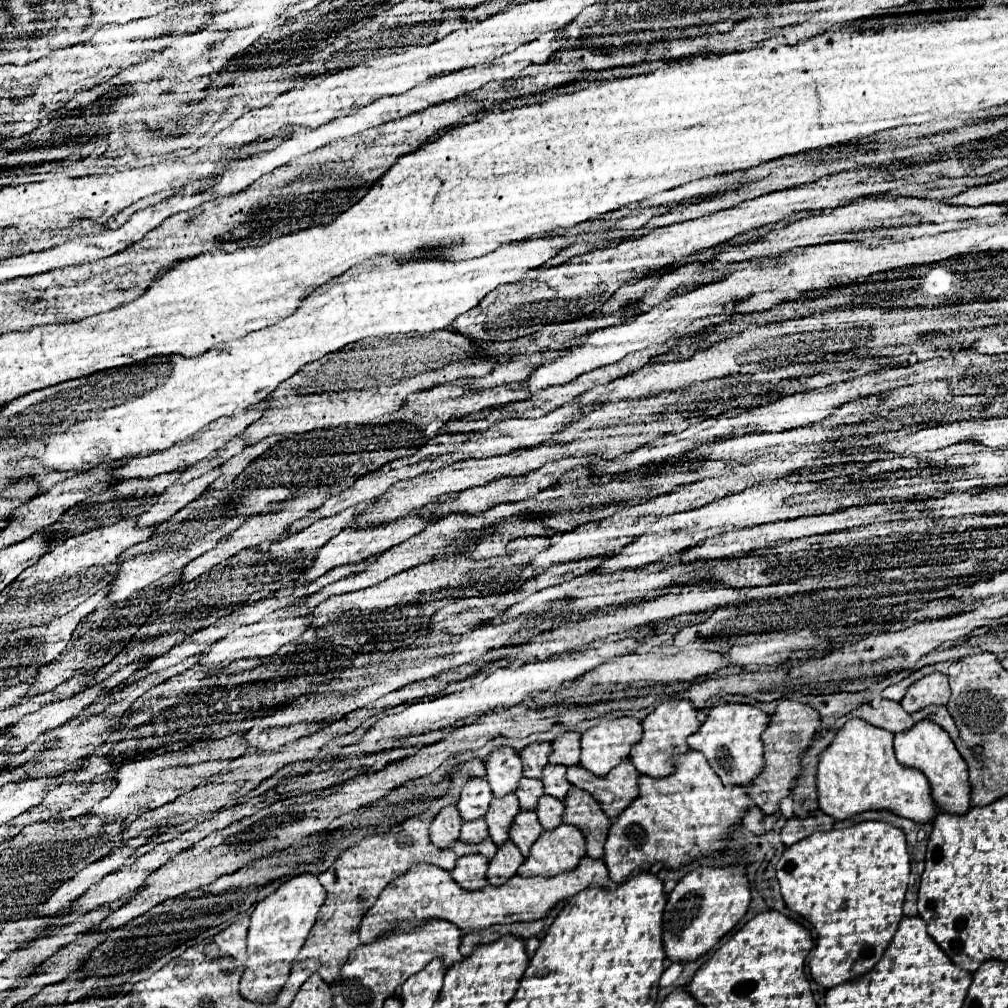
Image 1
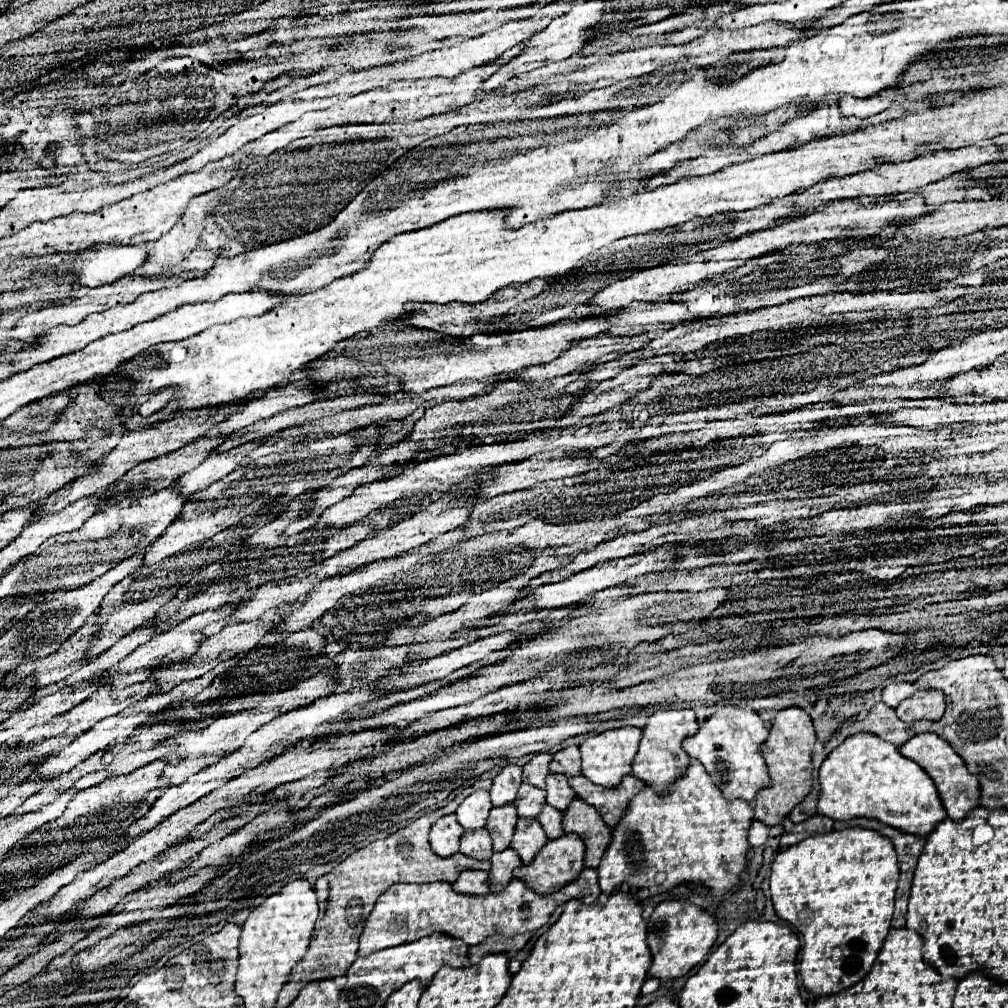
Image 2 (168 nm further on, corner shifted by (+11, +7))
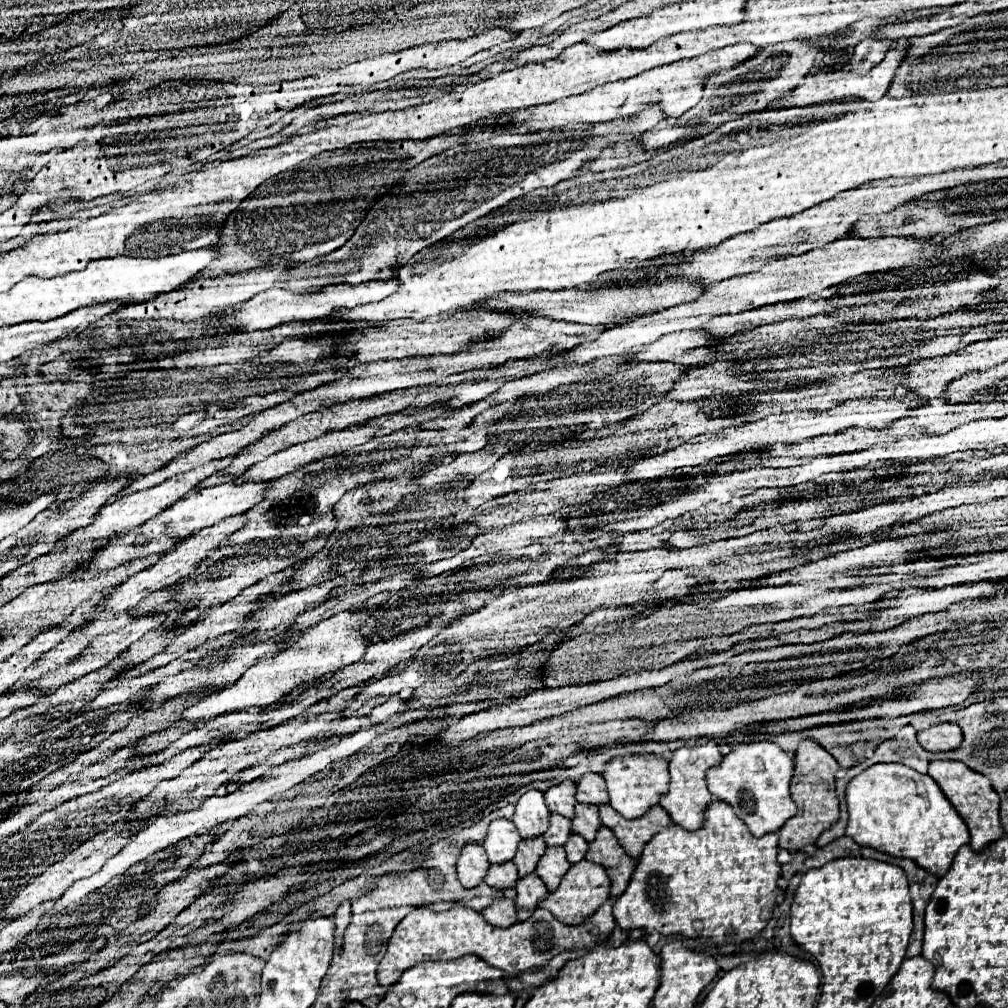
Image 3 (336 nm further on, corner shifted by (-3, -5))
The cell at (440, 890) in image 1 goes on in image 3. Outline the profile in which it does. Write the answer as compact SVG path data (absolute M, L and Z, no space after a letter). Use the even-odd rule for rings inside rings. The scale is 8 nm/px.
M609 898L599 910L595 910L583 924L561 924L549 910L537 908L525 922L515 922L509 928L497 928L485 922L485 918L463 904L451 904L449 910L433 910L433 906L411 908L411 912L397 924L389 940L387 952L379 962L377 980L389 986L399 980L401 972L425 962L425 960L455 960L465 954L475 954L487 964L505 970L507 974L519 974L525 970L535 970L545 966L555 954L571 948L591 948L595 942L609 938L615 928L615 918L611 914L613 900Z

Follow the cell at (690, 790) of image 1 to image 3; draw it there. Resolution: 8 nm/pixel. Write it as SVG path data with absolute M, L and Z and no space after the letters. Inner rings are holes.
M711 802L703 814L705 822L701 830L689 832L677 824L671 824L657 832L651 842L645 844L627 890L613 904L613 916L623 930L645 928L647 934L651 930L657 930L665 936L703 936L713 938L715 944L741 944L767 926L771 910L777 904L773 894L779 878L779 862L775 858L779 852L777 834L771 832L763 838L755 838L737 818L733 806L727 806L727 802ZM695 920L699 920L697 928L689 928Z

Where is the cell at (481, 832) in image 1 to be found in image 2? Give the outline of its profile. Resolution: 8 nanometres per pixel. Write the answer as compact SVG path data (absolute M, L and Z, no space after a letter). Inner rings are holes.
M477 830L473 834L465 834L461 838L461 854L471 856L475 860L491 860L491 836L487 830Z

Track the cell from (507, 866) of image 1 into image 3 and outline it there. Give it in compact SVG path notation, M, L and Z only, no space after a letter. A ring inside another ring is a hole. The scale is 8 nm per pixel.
M535 872L527 874L527 878L519 878L519 882L515 884L515 890L517 890L515 906L517 906L519 920L529 918L531 912L537 908L537 902L547 896L547 888Z

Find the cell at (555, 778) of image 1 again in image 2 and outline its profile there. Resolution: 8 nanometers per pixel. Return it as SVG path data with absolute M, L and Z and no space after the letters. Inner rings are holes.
M549 774L545 792L547 792L549 806L553 806L553 808L557 808L561 812L565 812L569 802L575 798L573 788L569 786L569 782L567 782L567 778L563 774Z

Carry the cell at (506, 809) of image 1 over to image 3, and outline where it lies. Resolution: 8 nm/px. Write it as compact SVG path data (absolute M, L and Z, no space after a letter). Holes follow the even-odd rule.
M543 838L521 840L519 850L515 852L515 858L513 858L513 864L519 870L519 876L525 876L525 874L533 872L535 866L537 866L537 860L543 856L543 852L545 852Z

